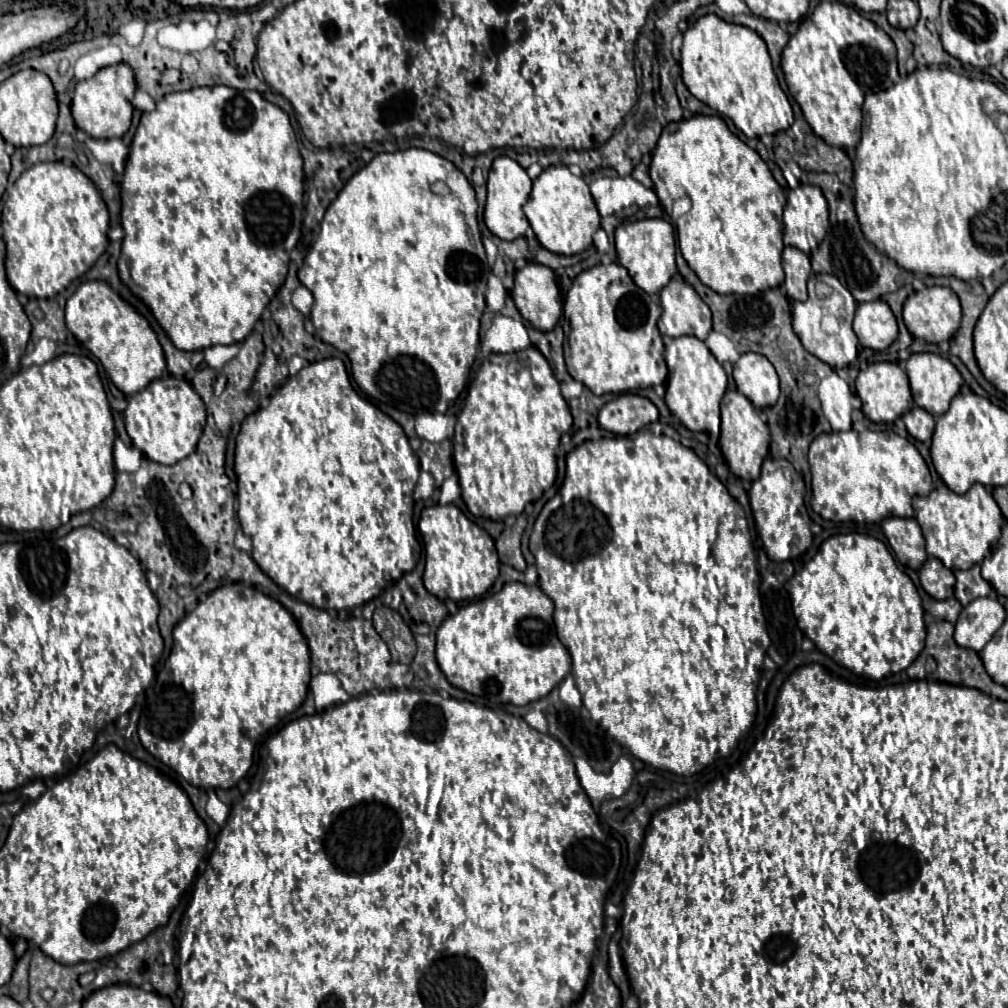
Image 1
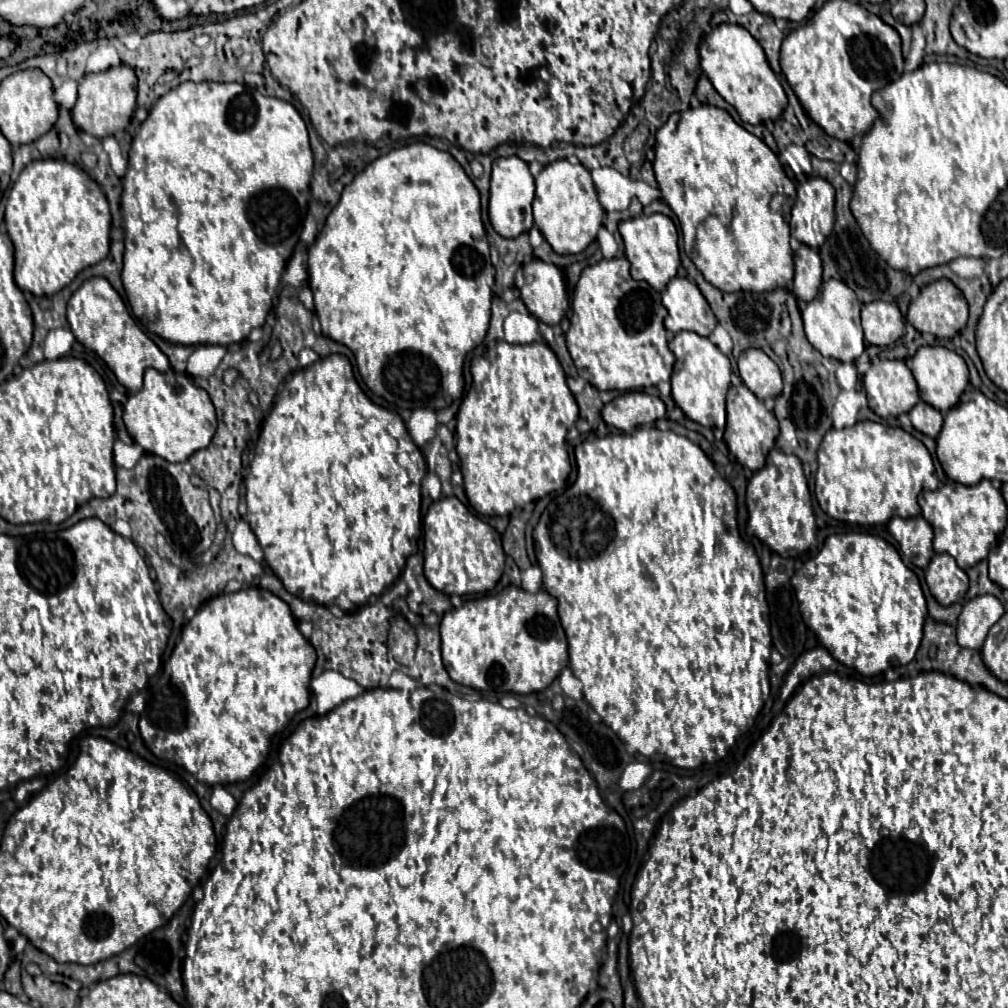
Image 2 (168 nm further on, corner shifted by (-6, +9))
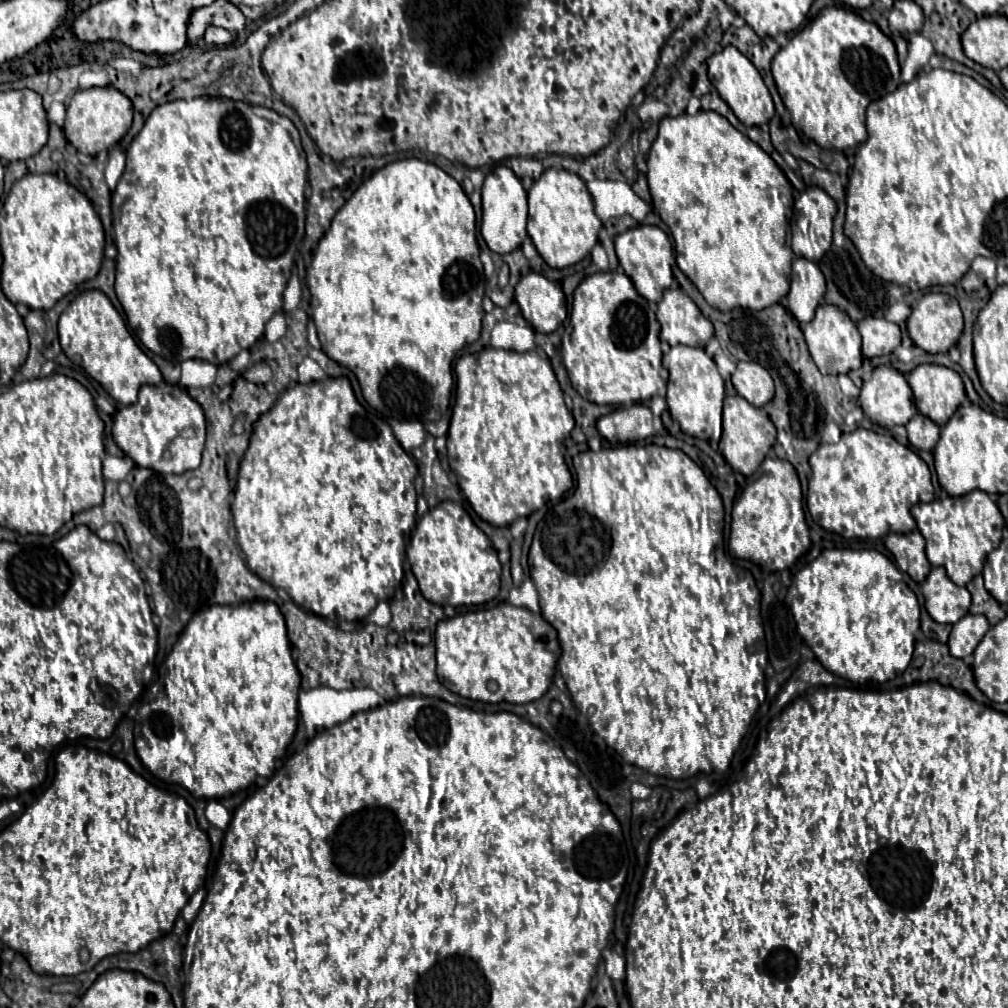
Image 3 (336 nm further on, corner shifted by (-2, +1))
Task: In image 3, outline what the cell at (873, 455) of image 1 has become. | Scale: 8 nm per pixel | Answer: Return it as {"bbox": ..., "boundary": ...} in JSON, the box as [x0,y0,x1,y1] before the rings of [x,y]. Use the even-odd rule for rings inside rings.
{"bbox":[807,429,935,539],"boundary":[[[867,429],[845,433],[839,443],[819,445],[819,449],[809,459],[809,465],[812,471],[807,491],[809,513],[817,525],[843,537],[871,539],[883,537],[887,533],[909,533],[917,527],[915,519],[909,513],[910,507],[935,499],[931,471],[927,463],[909,447],[897,443],[891,435],[879,435]]]}

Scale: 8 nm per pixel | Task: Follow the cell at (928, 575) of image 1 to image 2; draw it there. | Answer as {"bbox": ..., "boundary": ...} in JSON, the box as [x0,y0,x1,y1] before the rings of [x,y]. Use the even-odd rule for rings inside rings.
{"bbox":[925,553,969,607],"boundary":[[[947,553],[935,555],[925,569],[925,581],[929,585],[931,595],[943,605],[949,607],[953,603],[961,603],[967,589],[969,579],[963,569],[955,563],[955,559]]]}

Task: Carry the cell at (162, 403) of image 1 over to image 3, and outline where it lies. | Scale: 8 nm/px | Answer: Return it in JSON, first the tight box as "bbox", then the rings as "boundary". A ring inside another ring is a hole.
{"bbox":[113,383,205,473],"boundary":[[[171,383],[143,385],[133,405],[119,407],[113,417],[115,443],[139,465],[157,473],[185,473],[201,465],[205,445],[205,415],[201,405],[189,397],[187,389]]]}

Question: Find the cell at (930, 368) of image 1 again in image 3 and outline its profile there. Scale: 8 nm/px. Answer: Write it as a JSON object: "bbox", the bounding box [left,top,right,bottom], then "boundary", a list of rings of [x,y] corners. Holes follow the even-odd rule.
{"bbox":[905,363,965,425],"boundary":[[[925,363],[905,377],[915,395],[915,407],[937,425],[945,425],[965,399],[961,375],[949,367]]]}

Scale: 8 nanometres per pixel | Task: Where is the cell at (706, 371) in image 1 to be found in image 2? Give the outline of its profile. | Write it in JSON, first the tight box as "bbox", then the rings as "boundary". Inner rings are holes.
{"bbox":[669,331,731,429],"boundary":[[[681,331],[669,342],[675,357],[675,369],[671,375],[673,401],[675,405],[695,423],[711,429],[724,429],[726,426],[726,395],[731,377],[729,359],[707,339],[691,331]]]}

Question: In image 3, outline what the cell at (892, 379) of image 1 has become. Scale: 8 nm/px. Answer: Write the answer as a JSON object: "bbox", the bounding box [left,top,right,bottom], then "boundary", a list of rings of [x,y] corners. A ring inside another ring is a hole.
{"bbox":[859,365,915,427],"boundary":[[[887,365],[877,367],[871,379],[863,383],[859,405],[865,415],[881,427],[907,425],[915,415],[909,383],[897,369]]]}

